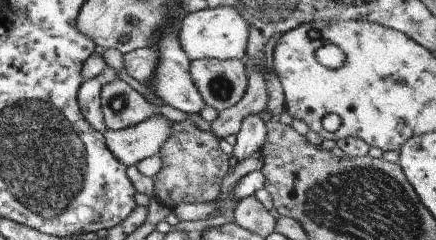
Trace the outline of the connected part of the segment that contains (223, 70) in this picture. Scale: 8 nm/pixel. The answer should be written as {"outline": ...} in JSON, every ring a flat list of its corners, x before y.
{"outline":[[204,58,188,63,189,76,205,106,217,112,239,102,244,95,247,79,243,61]]}

